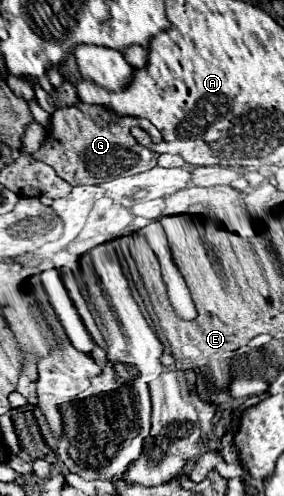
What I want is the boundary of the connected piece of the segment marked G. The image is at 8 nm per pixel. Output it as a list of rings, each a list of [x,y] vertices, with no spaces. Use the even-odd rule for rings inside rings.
[[[82,101],[72,107],[58,107],[52,113],[44,143],[36,153],[32,153],[32,157],[50,165],[58,173],[58,177],[62,177],[70,185],[100,185],[110,177],[136,175],[156,167],[160,155],[136,143],[130,133],[130,127],[134,125],[146,129],[152,141],[160,143],[162,133],[150,121],[138,117],[120,117],[108,107],[86,105]]]

